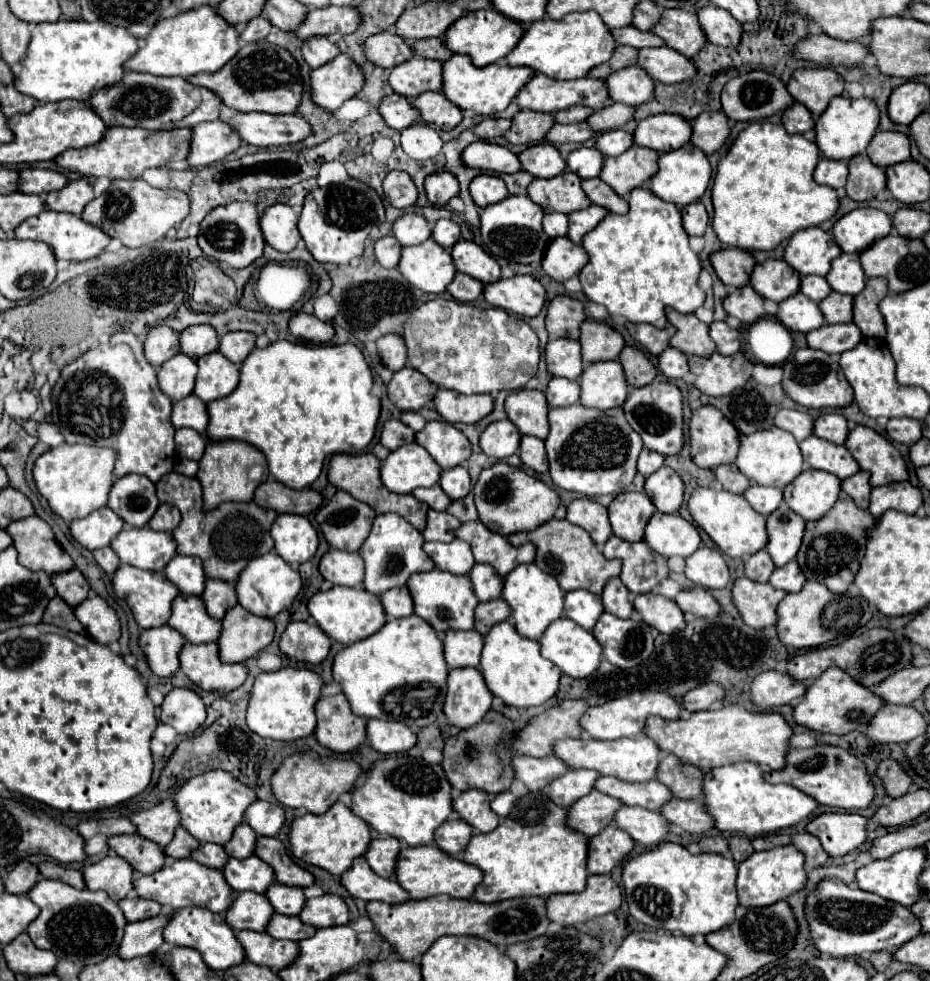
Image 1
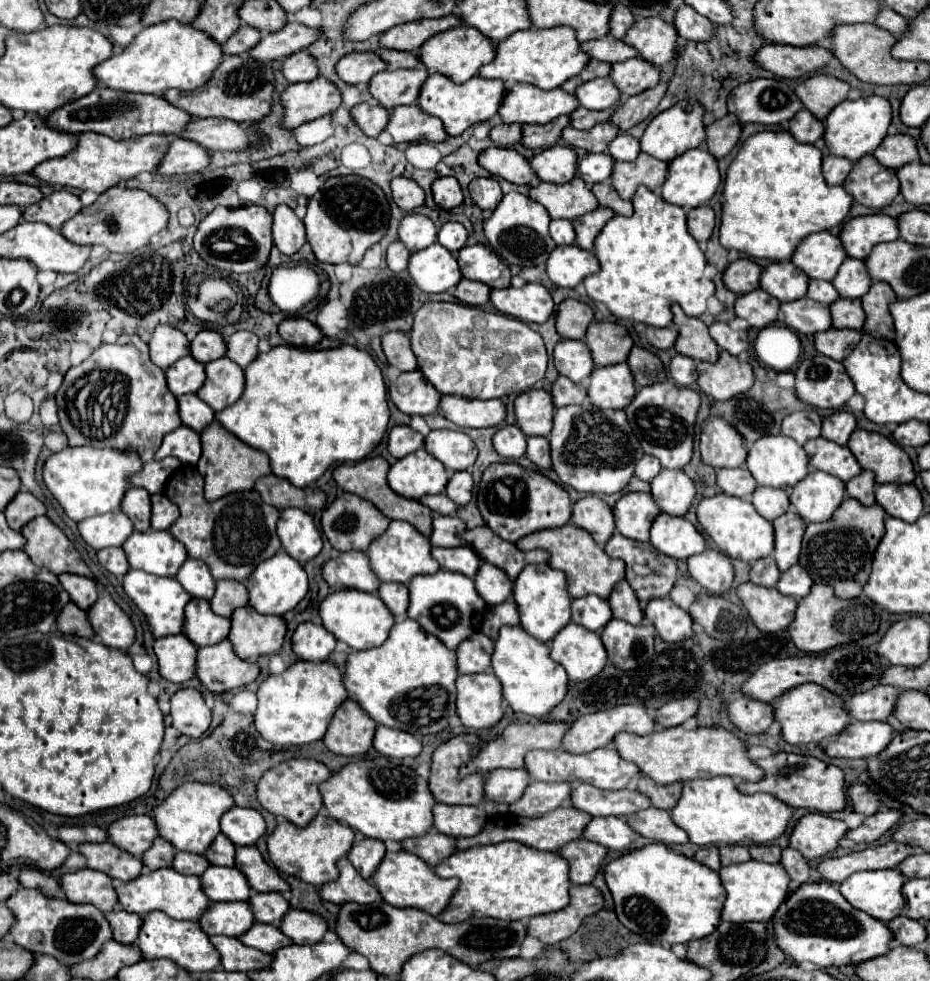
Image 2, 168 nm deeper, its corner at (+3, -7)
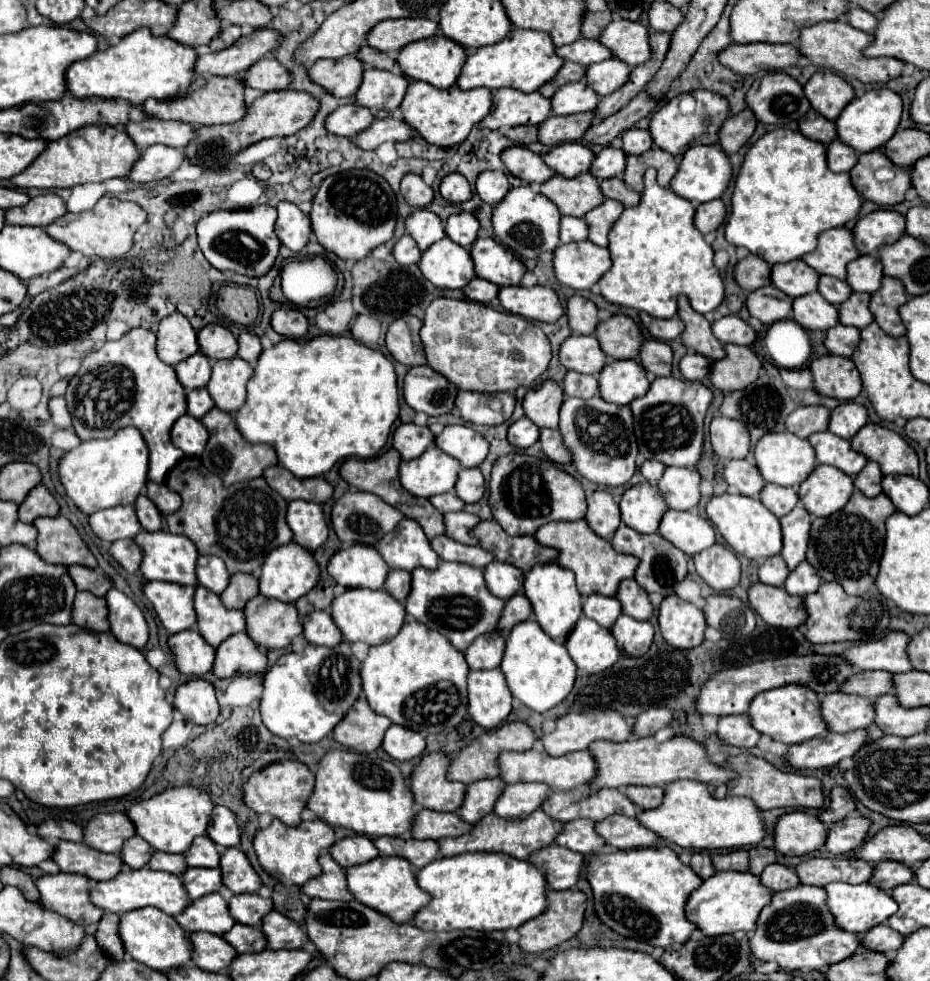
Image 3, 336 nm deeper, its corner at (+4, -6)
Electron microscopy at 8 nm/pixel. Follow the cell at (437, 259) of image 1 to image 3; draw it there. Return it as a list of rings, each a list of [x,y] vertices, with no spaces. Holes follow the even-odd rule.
[[[448,236],[434,242],[420,260],[420,270],[438,288],[464,288],[476,274],[470,252]]]

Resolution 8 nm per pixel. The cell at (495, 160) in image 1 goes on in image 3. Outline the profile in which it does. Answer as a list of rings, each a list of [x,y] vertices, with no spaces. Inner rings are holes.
[[[510,146],[502,152],[502,162],[506,168],[520,180],[528,184],[544,184],[550,180],[556,172],[548,170],[546,162],[540,154],[524,148],[524,146]]]

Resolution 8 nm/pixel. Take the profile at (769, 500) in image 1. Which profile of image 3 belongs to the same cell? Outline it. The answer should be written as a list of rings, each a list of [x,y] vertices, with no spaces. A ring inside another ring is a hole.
[[[766,484],[760,492],[760,502],[778,518],[788,514],[798,504],[798,492],[794,488]]]

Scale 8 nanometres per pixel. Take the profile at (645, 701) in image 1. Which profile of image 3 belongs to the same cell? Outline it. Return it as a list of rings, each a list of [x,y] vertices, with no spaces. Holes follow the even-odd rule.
[[[596,710],[596,712],[568,712],[562,718],[556,720],[556,728],[550,734],[542,736],[542,744],[544,750],[550,756],[564,756],[568,752],[576,752],[576,750],[586,750],[590,742],[594,740],[610,740],[610,742],[624,742],[632,736],[632,728],[628,726],[628,722],[624,720],[622,714],[616,714],[614,710]]]

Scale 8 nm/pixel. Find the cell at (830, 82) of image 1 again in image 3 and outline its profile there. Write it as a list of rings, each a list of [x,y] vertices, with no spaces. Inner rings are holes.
[[[820,70],[808,80],[804,94],[816,112],[824,114],[828,120],[836,120],[844,106],[854,98],[854,88],[842,76]]]

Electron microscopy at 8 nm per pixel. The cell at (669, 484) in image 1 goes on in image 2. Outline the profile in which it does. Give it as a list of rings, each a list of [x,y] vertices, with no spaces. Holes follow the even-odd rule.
[[[663,469],[651,481],[651,495],[663,513],[681,517],[693,503],[695,485],[683,471]]]

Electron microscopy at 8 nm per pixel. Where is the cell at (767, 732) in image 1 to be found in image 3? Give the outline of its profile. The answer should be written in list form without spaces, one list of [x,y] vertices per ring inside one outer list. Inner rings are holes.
[[[652,736],[648,738],[632,738],[626,742],[592,742],[588,746],[592,758],[596,760],[596,778],[588,784],[592,792],[602,788],[620,788],[620,786],[666,786],[674,780],[698,780],[704,784],[722,784],[724,780],[732,778],[732,770],[720,768],[712,764],[702,748],[692,738],[674,736],[662,744],[654,742]]]

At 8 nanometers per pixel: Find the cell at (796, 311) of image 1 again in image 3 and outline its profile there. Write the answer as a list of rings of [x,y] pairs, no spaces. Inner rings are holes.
[[[812,292],[806,296],[794,298],[794,320],[806,330],[828,330],[838,324],[838,308],[822,298],[820,292]]]

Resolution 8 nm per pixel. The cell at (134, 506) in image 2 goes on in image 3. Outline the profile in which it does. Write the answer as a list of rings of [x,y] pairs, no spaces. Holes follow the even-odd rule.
[[[144,494],[136,500],[136,514],[140,524],[154,532],[154,530],[164,530],[164,516],[160,514],[160,510],[156,508],[156,504],[152,500],[148,500]]]

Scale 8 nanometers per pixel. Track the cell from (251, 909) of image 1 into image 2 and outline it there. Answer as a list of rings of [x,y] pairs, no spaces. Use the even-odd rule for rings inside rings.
[[[213,903],[209,911],[199,919],[207,935],[239,937],[255,923],[251,905],[245,903]]]

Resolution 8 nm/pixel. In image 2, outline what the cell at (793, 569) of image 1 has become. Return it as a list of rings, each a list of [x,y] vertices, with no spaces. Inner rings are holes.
[[[793,565],[789,571],[781,573],[775,589],[779,593],[783,593],[783,595],[791,595],[791,597],[801,599],[801,597],[805,597],[809,593],[811,585],[813,585],[813,581],[809,579],[807,571],[801,569],[799,565]]]

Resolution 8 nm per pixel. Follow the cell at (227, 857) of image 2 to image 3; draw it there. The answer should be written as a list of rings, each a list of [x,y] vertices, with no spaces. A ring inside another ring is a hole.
[[[198,836],[192,846],[184,852],[186,866],[190,868],[218,868],[220,850],[208,836]]]

